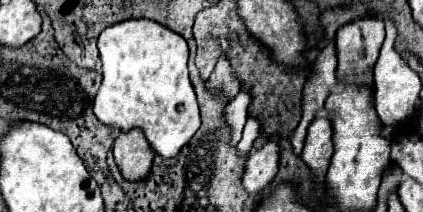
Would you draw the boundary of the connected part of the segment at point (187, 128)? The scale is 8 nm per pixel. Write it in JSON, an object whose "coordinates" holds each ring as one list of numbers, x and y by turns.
{"coordinates":[[129,19,103,29,97,45,103,63,103,83,93,105,97,119,119,131,141,129,157,155,177,157,201,125,187,69,187,41,157,21]]}

